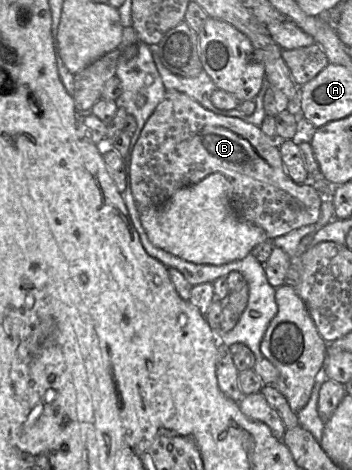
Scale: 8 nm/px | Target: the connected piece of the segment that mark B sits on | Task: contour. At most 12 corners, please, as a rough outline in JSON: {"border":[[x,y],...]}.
{"border":[[169,90],[130,163],[137,209],[213,173],[274,239],[321,215],[280,140]]}

